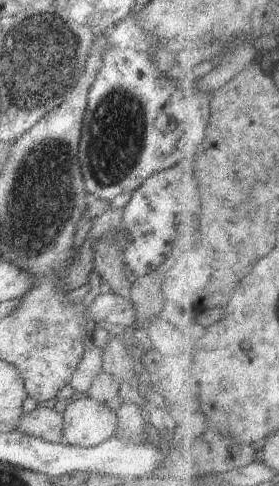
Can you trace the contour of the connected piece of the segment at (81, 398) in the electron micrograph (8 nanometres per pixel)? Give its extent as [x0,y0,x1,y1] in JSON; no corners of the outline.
[61,394,117,448]

